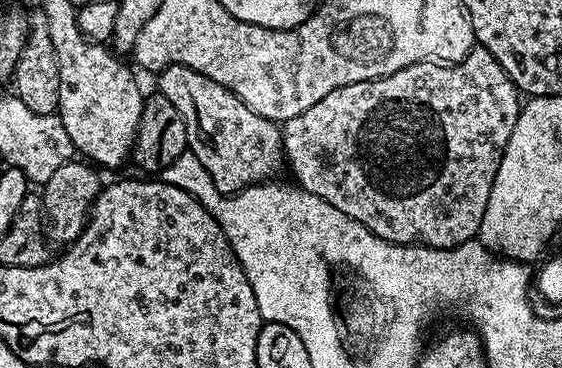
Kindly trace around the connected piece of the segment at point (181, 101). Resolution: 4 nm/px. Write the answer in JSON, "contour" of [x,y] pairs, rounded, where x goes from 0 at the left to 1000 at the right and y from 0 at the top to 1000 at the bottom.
{"contour":[[[301,177],[281,201],[281,250],[288,253],[329,334],[333,402],[365,454],[386,519],[399,530],[425,522],[463,497],[480,495],[507,448],[504,353],[495,337],[436,291],[393,226],[379,226],[365,204],[327,177]]]}

